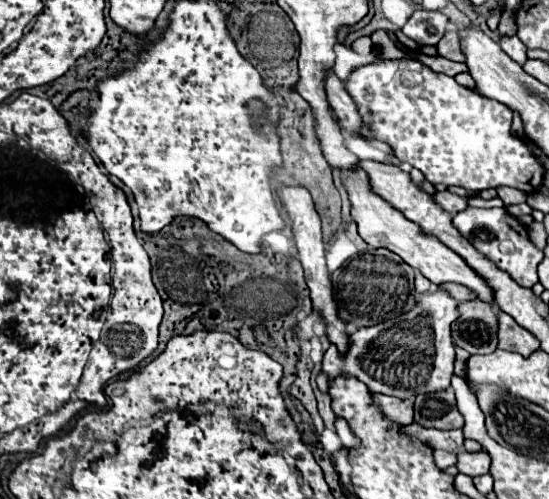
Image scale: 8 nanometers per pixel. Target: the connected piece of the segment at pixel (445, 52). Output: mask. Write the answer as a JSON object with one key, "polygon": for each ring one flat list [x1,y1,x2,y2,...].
{"polygon":[[454,29,454,31,448,31,448,33,442,37,442,41,438,43,438,53,440,53,442,57,450,59,450,61,460,61,460,63,466,61,464,53,462,53,462,47,460,47,460,35,458,35,456,29]]}

